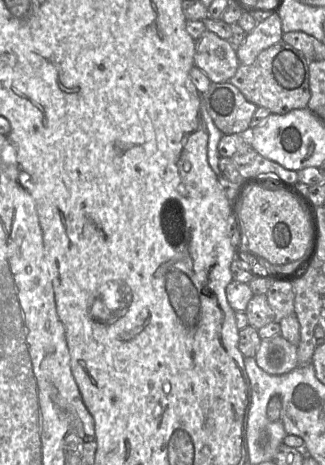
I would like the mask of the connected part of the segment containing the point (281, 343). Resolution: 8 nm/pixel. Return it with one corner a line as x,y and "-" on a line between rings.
282,335
261,339
254,358
258,366
270,375
286,374
299,366
297,346

